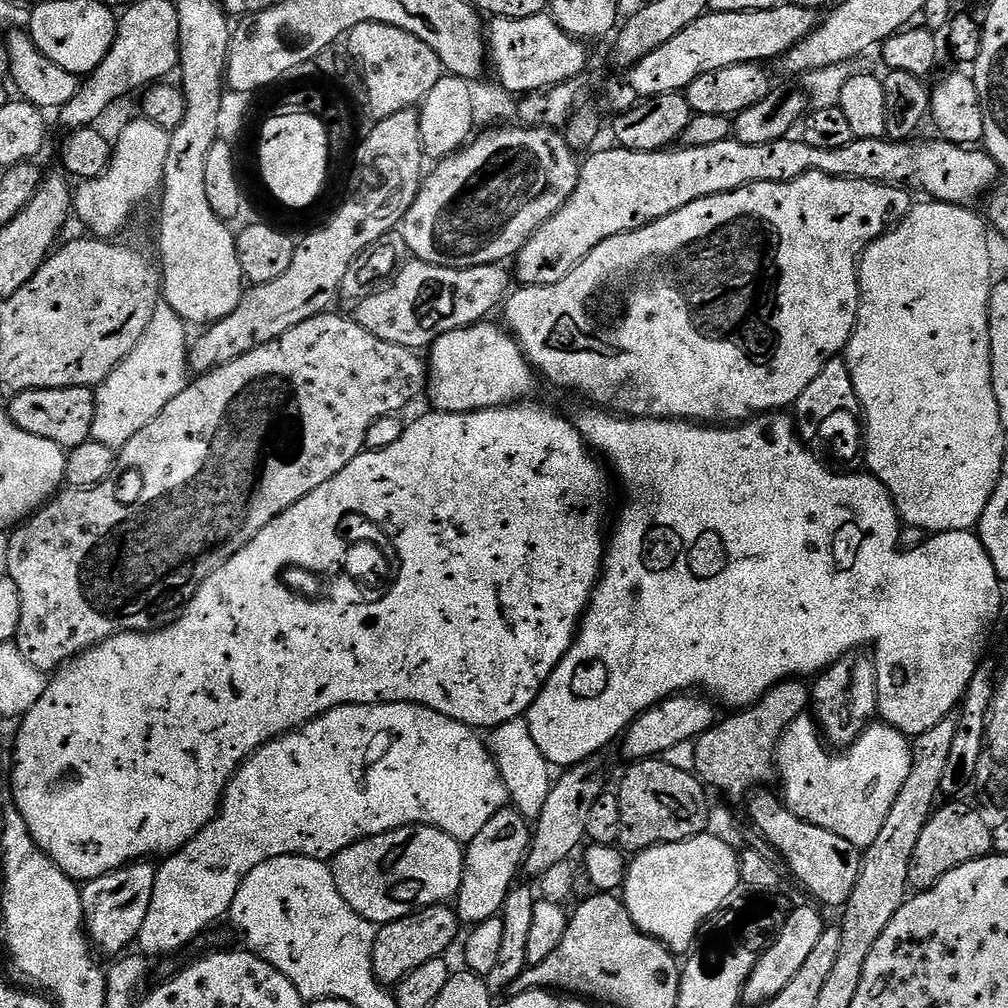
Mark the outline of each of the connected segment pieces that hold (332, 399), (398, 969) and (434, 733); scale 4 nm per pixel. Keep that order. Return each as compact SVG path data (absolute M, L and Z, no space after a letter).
M329 310L320 316L310 318L306 322L302 322L302 326L294 326L294 330L286 330L286 334L282 334L282 338L278 338L274 342L266 342L262 346L258 346L254 350L250 350L246 354L242 354L242 358L234 358L234 362L226 362L218 368L213 368L211 372L205 372L197 375L188 385L182 390L182 394L178 394L178 398L174 398L170 402L166 402L166 406L162 410L162 414L158 414L158 418L154 418L154 422L150 422L150 426L142 426L142 430L138 430L138 434L134 434L134 438L130 438L130 442L126 442L126 446L119 449L116 458L116 468L112 471L112 476L109 480L103 480L98 486L93 488L70 488L65 487L48 500L39 511L33 513L27 520L19 525L8 536L8 571L7 575L14 582L14 586L18 586L18 594L22 598L22 618L18 622L18 634L14 643L18 650L22 652L22 657L26 658L27 662L45 674L55 673L57 670L64 667L68 661L85 652L88 648L94 647L95 644L101 644L106 638L117 636L120 632L154 632L157 628L165 628L167 624L173 624L177 616L187 606L188 601L194 598L194 594L202 586L202 582L206 582L206 578L210 578L210 574L214 574L214 570L218 570L226 562L230 562L230 558L234 558L234 554L238 554L238 550L242 550L242 546L246 546L254 538L254 534L258 534L258 530L262 530L262 526L270 526L270 522L274 522L274 518L278 518L278 514L282 514L286 510L290 510L290 506L294 506L302 498L306 498L306 494L310 494L314 490L318 490L318 486L322 486L322 482L330 482L330 478L334 478L334 474L338 474L342 470L346 470L346 466L350 466L350 462L354 462L354 458L365 451L368 443L368 435L370 434L370 426L374 426L374 422L378 422L387 416L395 416L403 413L403 408L407 406L411 400L416 400L421 395L425 395L428 387L428 369L426 363L419 351L415 348L407 348L406 346L394 346L394 342L382 342L382 338L378 338L378 334L370 334L370 330L366 330L355 320L344 316L335 316L335 311Z
M434 904L430 908L421 908L418 912L411 912L406 918L383 925L376 933L376 941L374 942L374 950L372 951L376 979L385 986L399 984L401 978L406 974L418 970L418 966L422 966L422 962L441 959L445 955L444 951L456 939L457 943L461 939L461 936L462 925L460 923L460 917L456 915L455 907L449 906L448 904Z
M347 704L330 710L325 716L317 716L315 720L311 720L309 724L296 729L295 732L287 732L285 736L263 744L232 775L232 781L226 786L224 799L220 801L220 811L216 813L215 818L191 842L172 853L157 867L154 898L150 898L150 911L146 913L146 922L142 922L138 941L138 948L144 951L141 953L148 958L168 956L171 952L180 952L187 944L194 943L215 920L220 920L223 916L225 919L231 913L234 894L238 894L238 886L246 878L246 874L250 874L254 866L262 866L262 862L270 858L309 856L315 860L328 862L333 856L346 850L346 846L354 846L354 842L393 832L395 828L409 828L411 824L425 824L437 828L450 834L450 838L461 842L473 840L478 830L482 830L482 826L486 826L486 822L490 822L494 814L501 812L510 800L506 782L498 770L496 759L492 757L482 736L480 740L480 736L481 733L477 729L466 726L454 718L446 718L446 714L438 714L424 704Z

